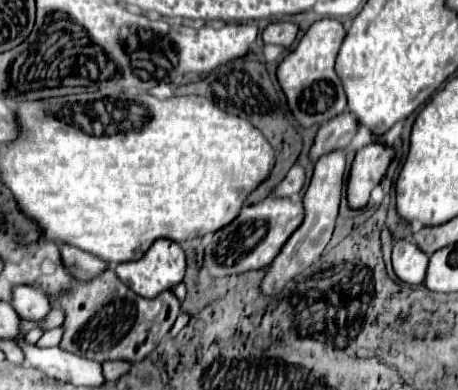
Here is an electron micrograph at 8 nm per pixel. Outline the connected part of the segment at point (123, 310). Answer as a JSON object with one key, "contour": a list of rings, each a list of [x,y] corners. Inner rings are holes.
{"contour":[[[111,267],[89,281],[73,279],[73,287],[65,295],[51,295],[49,301],[51,307],[59,307],[65,313],[59,347],[73,355],[85,355],[97,363],[111,359],[143,361],[169,333],[181,307],[173,291],[161,291],[161,295],[153,299],[133,293],[117,279]]]}

